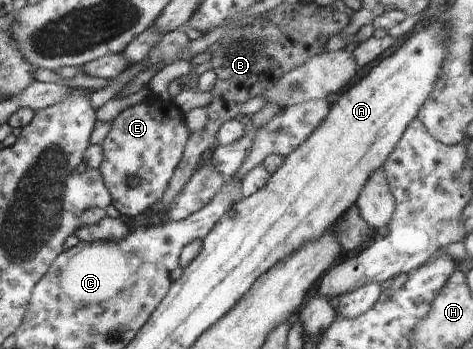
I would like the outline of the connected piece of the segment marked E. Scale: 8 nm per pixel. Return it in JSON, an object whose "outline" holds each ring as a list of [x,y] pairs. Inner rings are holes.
{"outline":[[[150,96],[145,102],[135,103],[125,108],[111,123],[111,129],[101,145],[103,159],[99,170],[105,187],[111,194],[113,207],[127,217],[135,217],[162,199],[171,176],[181,161],[191,131],[185,123],[185,115],[173,100],[163,101],[155,96]],[[129,177],[136,177],[134,185],[129,185],[127,181]]]}

